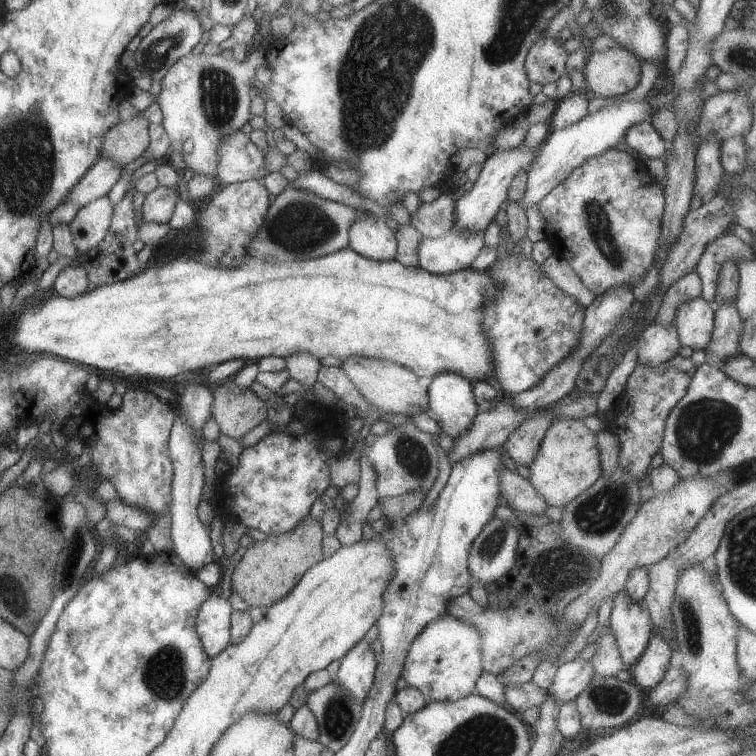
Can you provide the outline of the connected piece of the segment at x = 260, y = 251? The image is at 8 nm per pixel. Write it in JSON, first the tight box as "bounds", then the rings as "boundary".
{"bounds":[248,185,366,263],"boundary":[[[289,185],[270,204],[264,225],[251,240],[248,254],[266,262],[281,263],[317,259],[335,253],[349,247],[350,228],[366,213]]]}

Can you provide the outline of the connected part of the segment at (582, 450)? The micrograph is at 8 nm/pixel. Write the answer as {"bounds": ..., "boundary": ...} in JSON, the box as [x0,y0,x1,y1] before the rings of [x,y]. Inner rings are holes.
{"bounds":[529,419,602,507],"boundary":[[[554,419],[530,469],[529,482],[554,507],[566,507],[602,477],[597,434],[581,419]]]}

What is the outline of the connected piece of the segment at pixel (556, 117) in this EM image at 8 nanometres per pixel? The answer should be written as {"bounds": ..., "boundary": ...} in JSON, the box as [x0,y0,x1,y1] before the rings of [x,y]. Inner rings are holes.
{"bounds":[550,91,590,131],"boundary":[[[587,91],[570,93],[558,101],[557,109],[550,120],[552,131],[577,123],[588,114],[590,94]]]}

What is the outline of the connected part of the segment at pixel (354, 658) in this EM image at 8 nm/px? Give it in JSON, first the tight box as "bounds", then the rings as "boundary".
{"bounds":[336,639,377,702],"boundary":[[[363,639],[342,658],[336,681],[358,701],[364,702],[374,685],[377,656],[377,645]]]}

